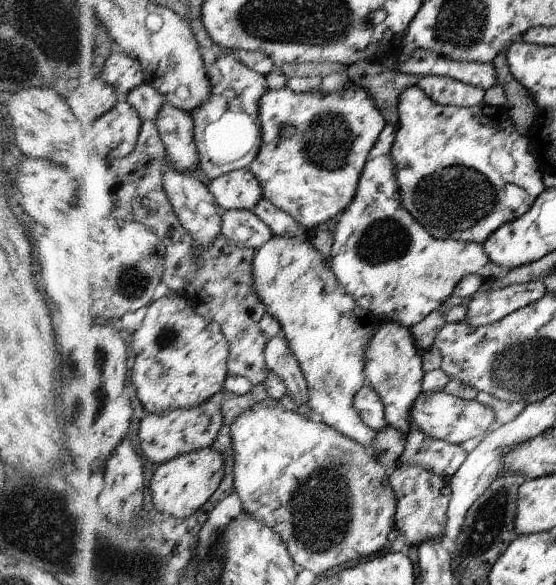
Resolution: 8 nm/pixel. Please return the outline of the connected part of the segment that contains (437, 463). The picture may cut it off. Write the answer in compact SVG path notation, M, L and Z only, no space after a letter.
M416 429L410 430L405 440L397 465L416 464L444 478L453 477L467 457L462 445L426 436Z

